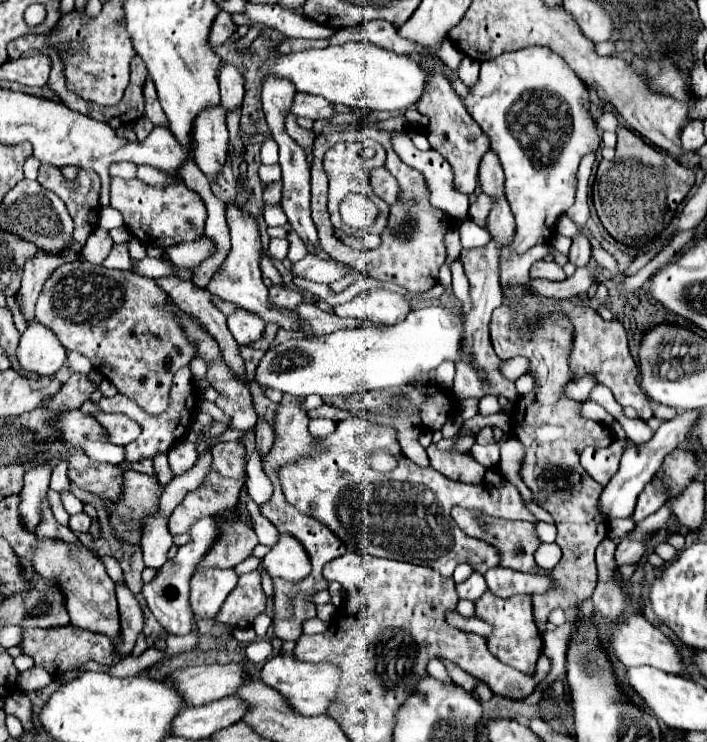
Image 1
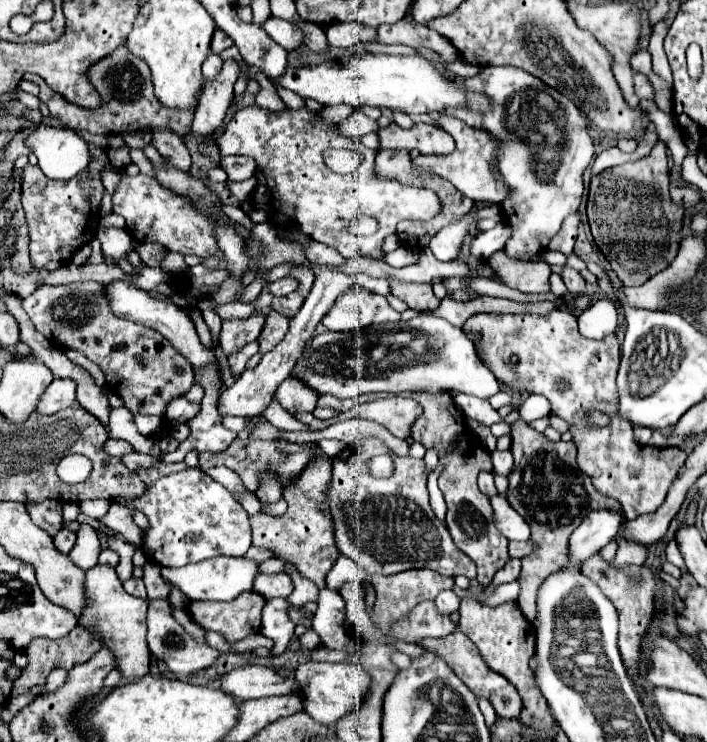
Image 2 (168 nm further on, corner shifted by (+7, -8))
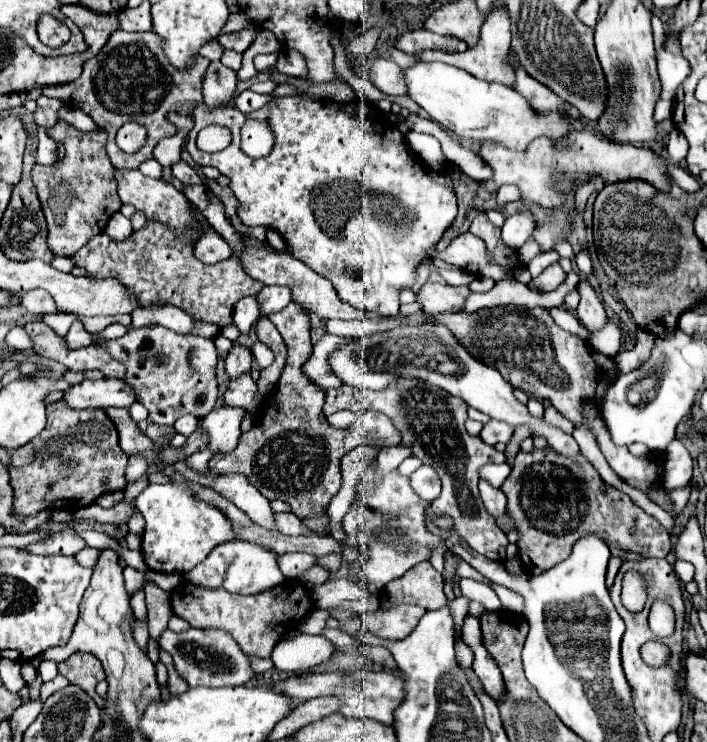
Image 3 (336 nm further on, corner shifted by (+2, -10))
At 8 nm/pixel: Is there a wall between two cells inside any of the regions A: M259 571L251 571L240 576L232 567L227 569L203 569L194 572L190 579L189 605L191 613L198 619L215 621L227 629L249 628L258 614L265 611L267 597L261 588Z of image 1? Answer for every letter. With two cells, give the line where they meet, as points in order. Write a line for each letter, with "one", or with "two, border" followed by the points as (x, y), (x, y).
A: two, border (239, 576), (232, 590), (221, 604), (215, 616), (216, 618)

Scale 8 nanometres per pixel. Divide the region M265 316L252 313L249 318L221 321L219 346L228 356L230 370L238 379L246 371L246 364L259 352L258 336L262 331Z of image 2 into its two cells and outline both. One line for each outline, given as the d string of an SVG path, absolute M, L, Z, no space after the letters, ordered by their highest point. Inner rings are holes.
M252 313L249 318L245 319L221 321L219 346L222 347L224 354L230 357L250 342L257 341L263 322L265 322L265 316L262 313Z
M258 341L250 342L249 345L244 346L234 355L230 355L228 362L232 374L238 379L246 371L246 364L254 354L259 352Z

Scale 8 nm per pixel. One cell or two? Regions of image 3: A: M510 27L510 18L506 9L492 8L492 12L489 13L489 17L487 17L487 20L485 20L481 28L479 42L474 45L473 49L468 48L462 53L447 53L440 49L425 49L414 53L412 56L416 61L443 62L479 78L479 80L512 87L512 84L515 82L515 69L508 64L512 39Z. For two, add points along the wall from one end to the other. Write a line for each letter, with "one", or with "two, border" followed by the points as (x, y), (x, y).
A: one

